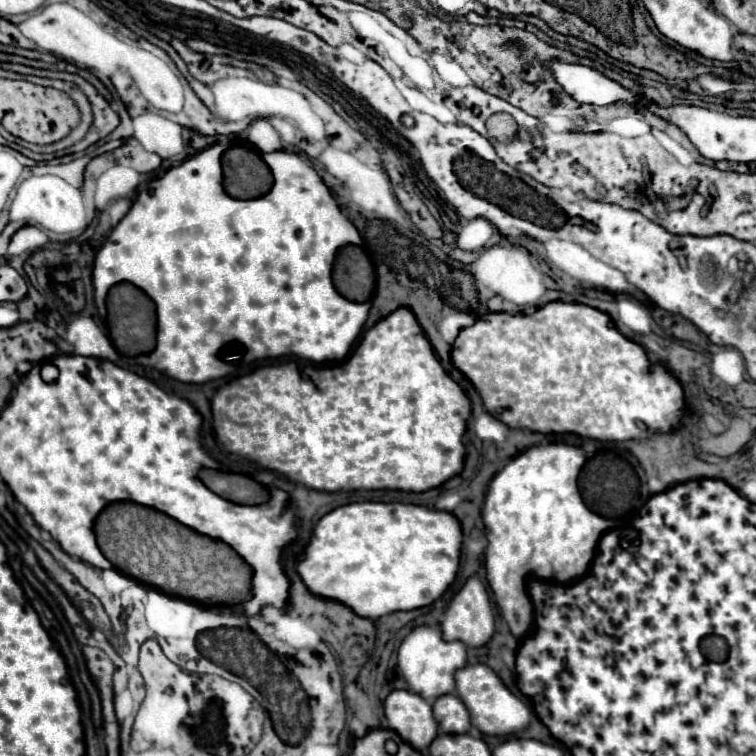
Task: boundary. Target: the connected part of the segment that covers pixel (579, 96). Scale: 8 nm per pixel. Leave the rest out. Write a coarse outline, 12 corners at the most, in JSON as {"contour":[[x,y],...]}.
{"contour":[[550,62],[558,84],[578,102],[636,102],[638,96],[578,66]]}

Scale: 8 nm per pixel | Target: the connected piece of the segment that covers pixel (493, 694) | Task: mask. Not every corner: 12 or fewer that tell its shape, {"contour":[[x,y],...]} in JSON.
{"contour":[[484,664],[456,672],[456,696],[488,736],[524,730],[532,710]]}

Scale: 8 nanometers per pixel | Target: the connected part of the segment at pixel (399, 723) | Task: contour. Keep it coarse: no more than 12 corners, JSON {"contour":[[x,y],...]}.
{"contour":[[410,690],[384,700],[388,728],[424,750],[436,738],[432,706]]}

